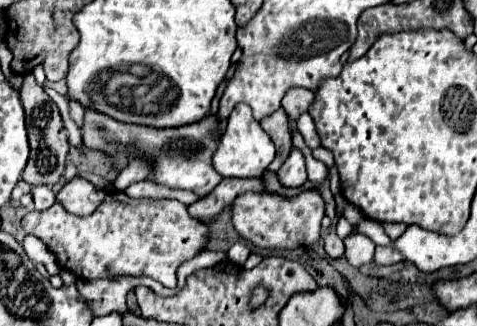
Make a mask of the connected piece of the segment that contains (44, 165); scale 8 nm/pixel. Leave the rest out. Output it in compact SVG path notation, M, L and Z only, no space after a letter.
M33 73L23 75L19 97L25 109L25 123L29 129L29 145L31 145L31 157L29 157L29 165L25 167L23 179L31 185L41 185L41 183L55 185L65 171L65 157L69 153L69 141L67 141L67 131L63 127L61 113L57 105L49 99L49 95L43 91L43 87L35 83Z

